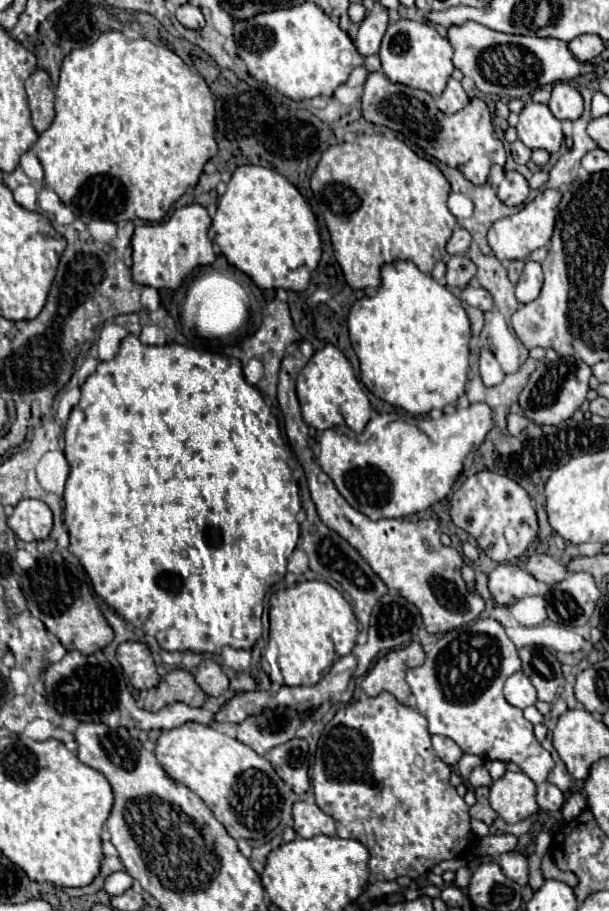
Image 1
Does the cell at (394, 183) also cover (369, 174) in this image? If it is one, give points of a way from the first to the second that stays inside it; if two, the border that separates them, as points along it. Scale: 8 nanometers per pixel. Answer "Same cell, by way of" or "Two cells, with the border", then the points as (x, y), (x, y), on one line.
Same cell, by way of (387, 188), (377, 172)

